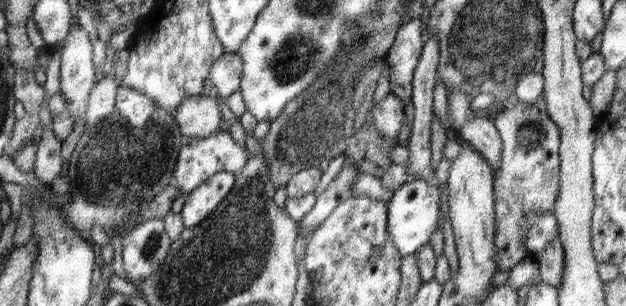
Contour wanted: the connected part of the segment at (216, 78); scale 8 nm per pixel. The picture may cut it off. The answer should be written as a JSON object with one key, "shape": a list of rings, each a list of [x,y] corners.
{"shape":[[[227,52],[212,65],[212,81],[214,81],[214,93],[220,99],[226,100],[234,92],[239,91],[243,80],[243,60],[236,53]]]}

